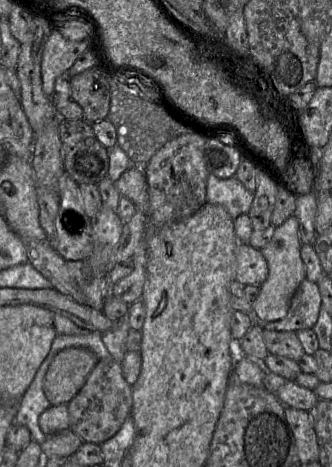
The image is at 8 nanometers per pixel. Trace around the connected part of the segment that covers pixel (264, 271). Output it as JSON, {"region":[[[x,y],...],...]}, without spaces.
{"region":[[[238,243],[235,279],[243,285],[261,286],[268,277],[267,261],[260,249]]]}

